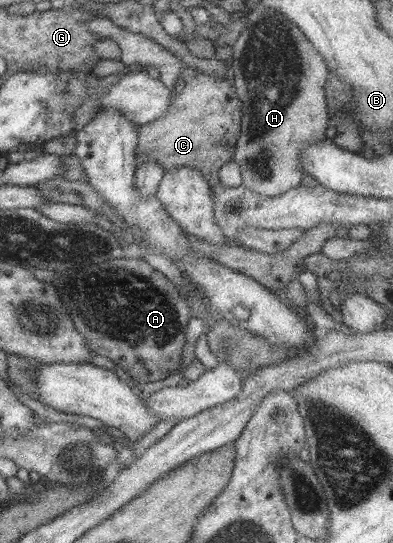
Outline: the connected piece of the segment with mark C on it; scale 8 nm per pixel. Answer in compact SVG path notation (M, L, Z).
M191 73L181 92L172 97L163 115L140 126L137 133L135 167L145 160L157 160L165 170L191 167L205 176L210 185L219 183L217 169L231 162L233 145L239 135L241 101L229 80L216 74Z

